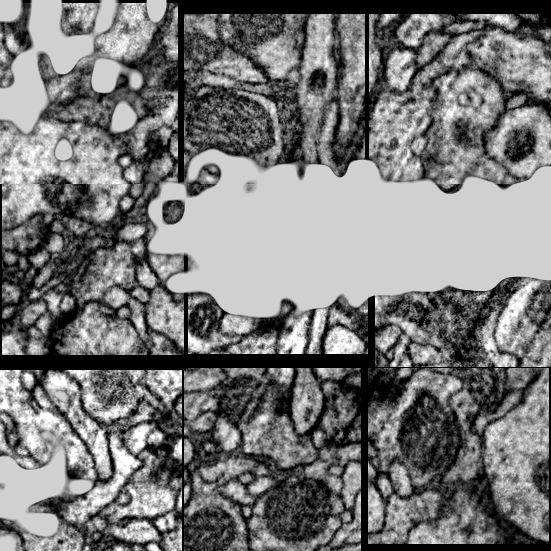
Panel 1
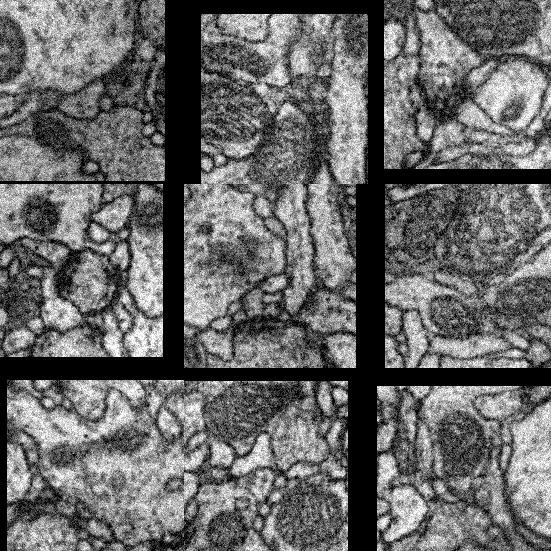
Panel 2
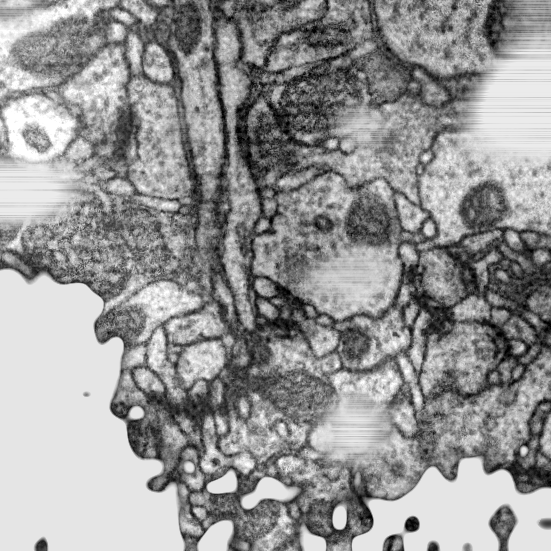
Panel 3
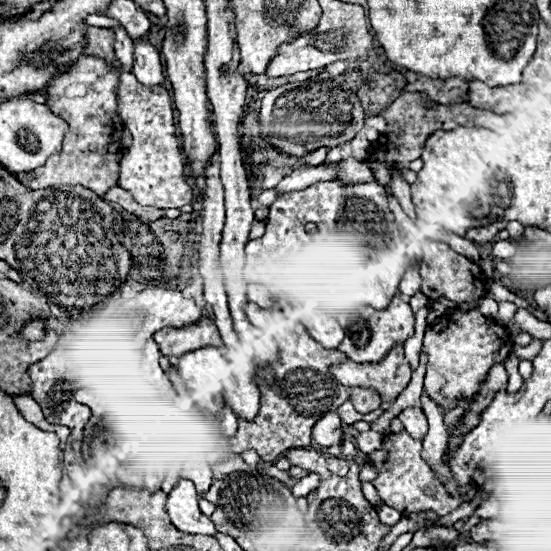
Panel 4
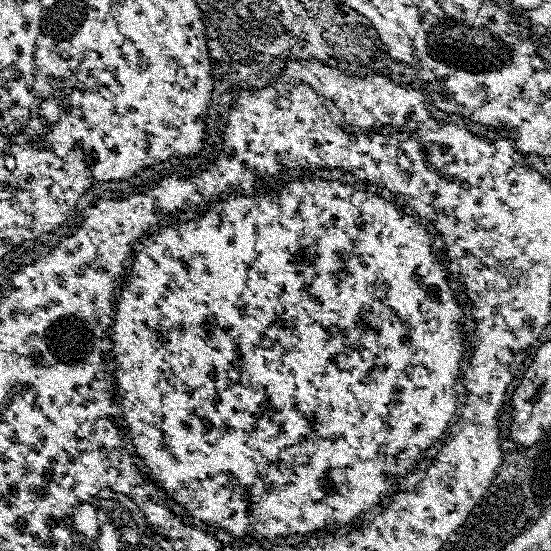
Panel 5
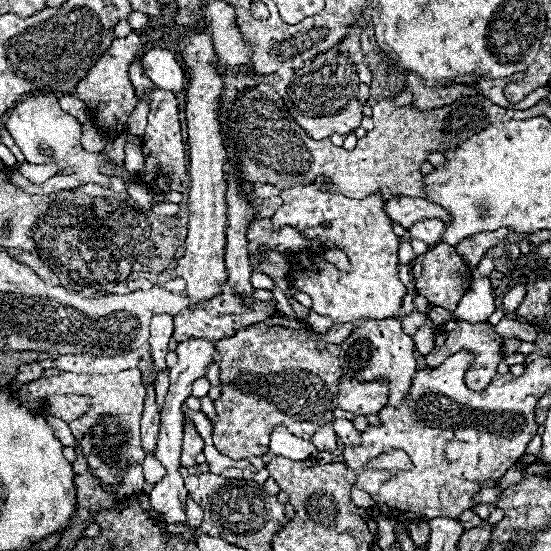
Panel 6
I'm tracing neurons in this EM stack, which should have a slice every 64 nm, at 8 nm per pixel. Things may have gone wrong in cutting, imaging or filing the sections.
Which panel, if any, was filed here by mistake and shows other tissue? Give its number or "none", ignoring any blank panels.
5

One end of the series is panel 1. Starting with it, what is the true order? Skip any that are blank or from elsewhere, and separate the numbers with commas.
1, 4, 3, 2, 6

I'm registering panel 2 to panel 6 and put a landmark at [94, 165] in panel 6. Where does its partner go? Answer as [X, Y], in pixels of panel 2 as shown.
[462, 135]

